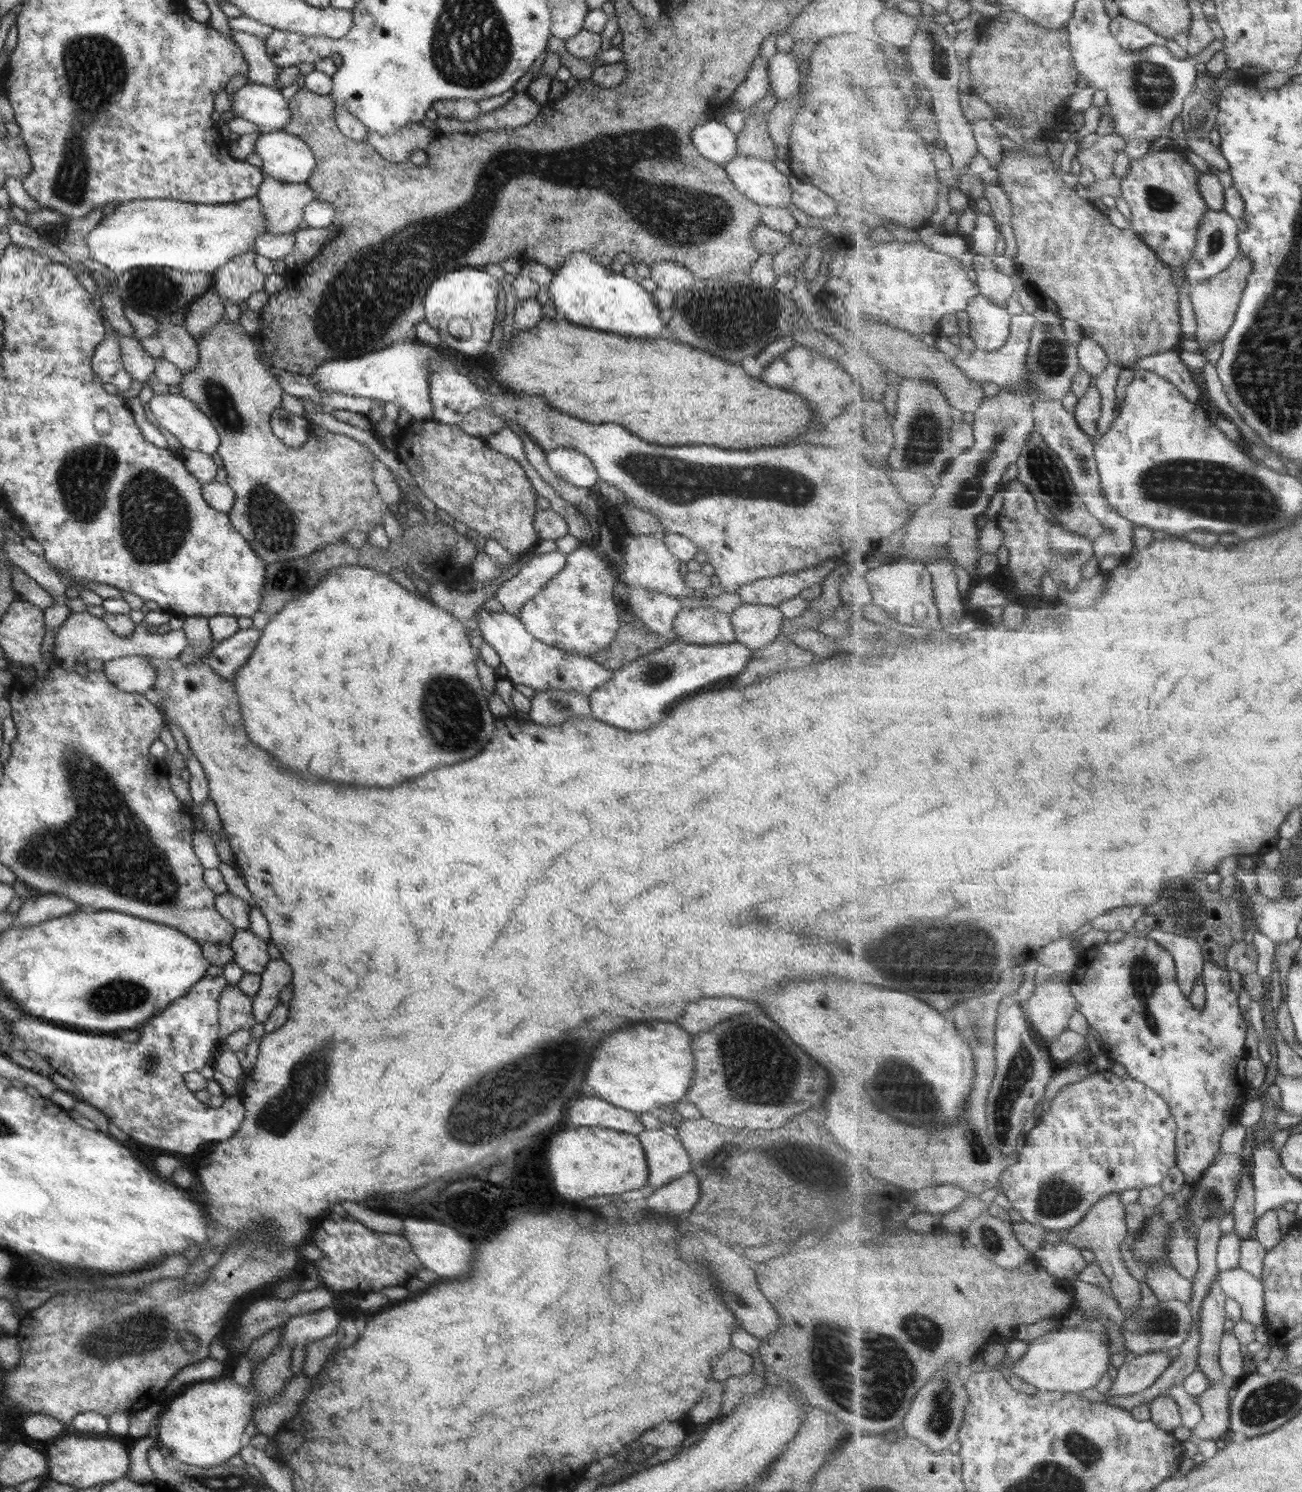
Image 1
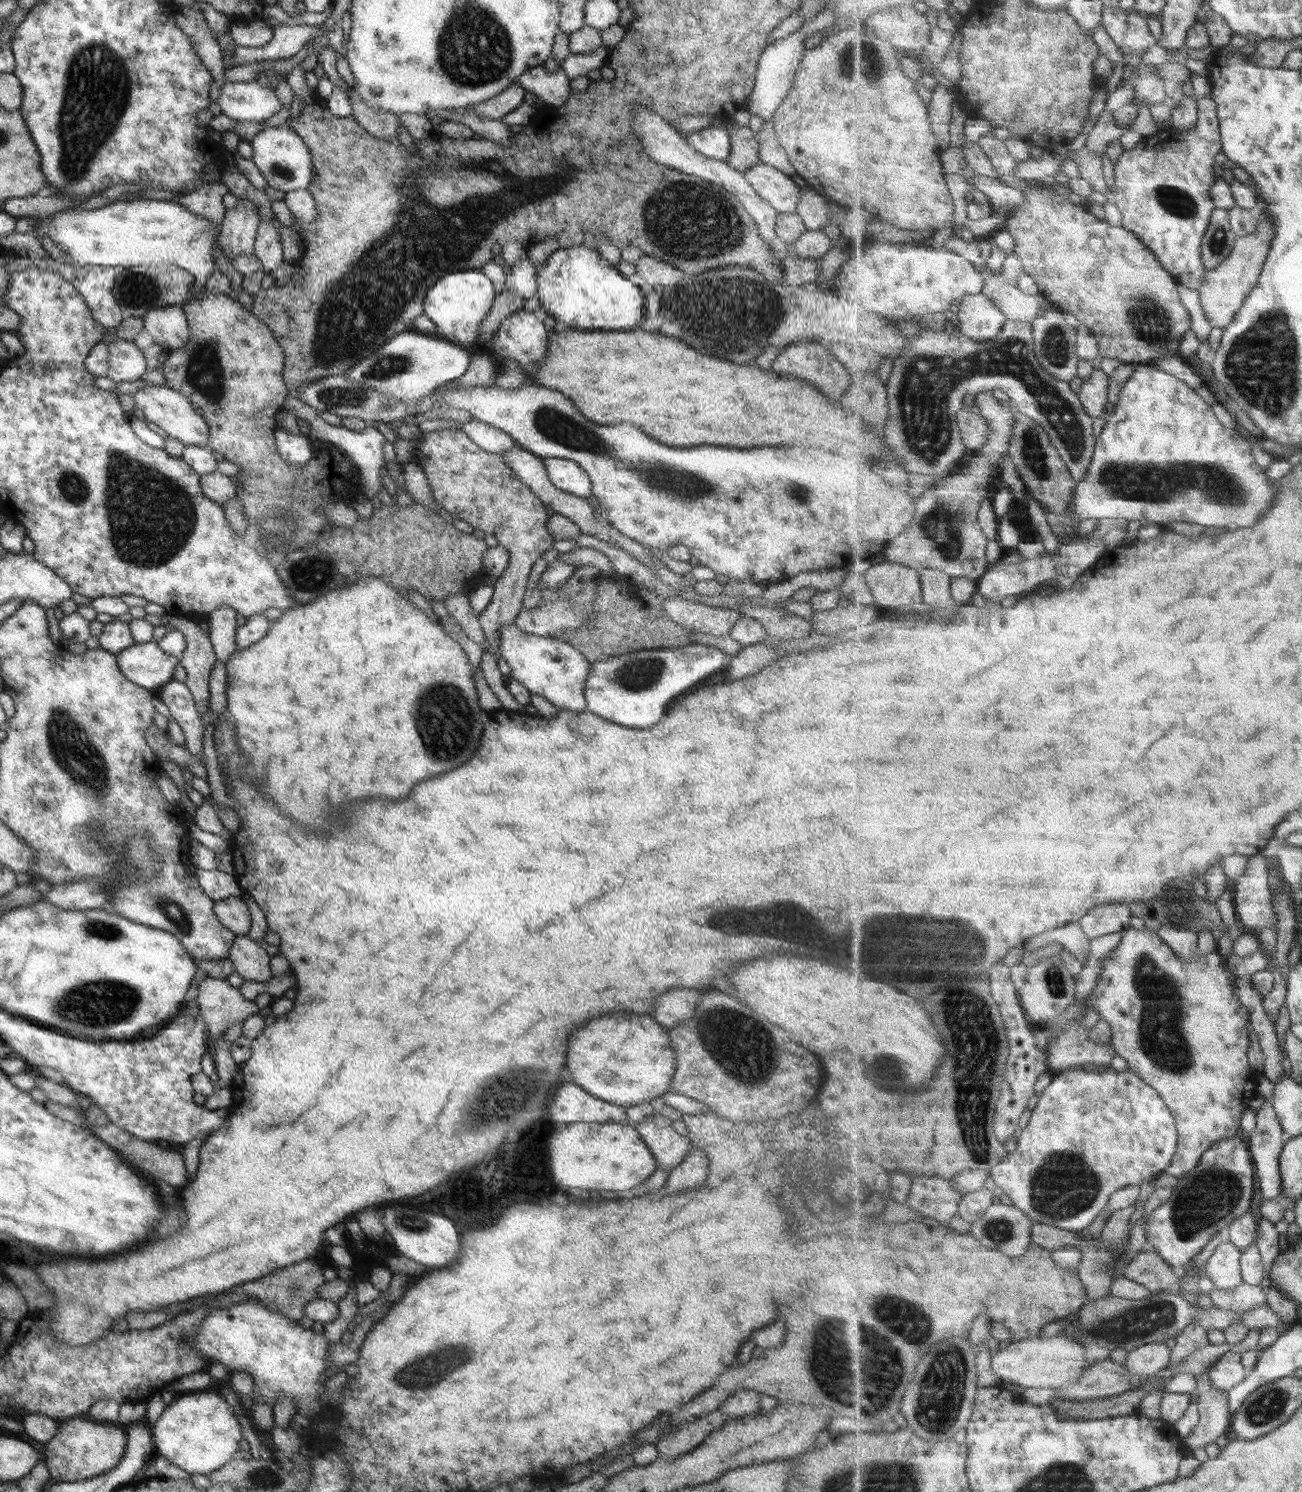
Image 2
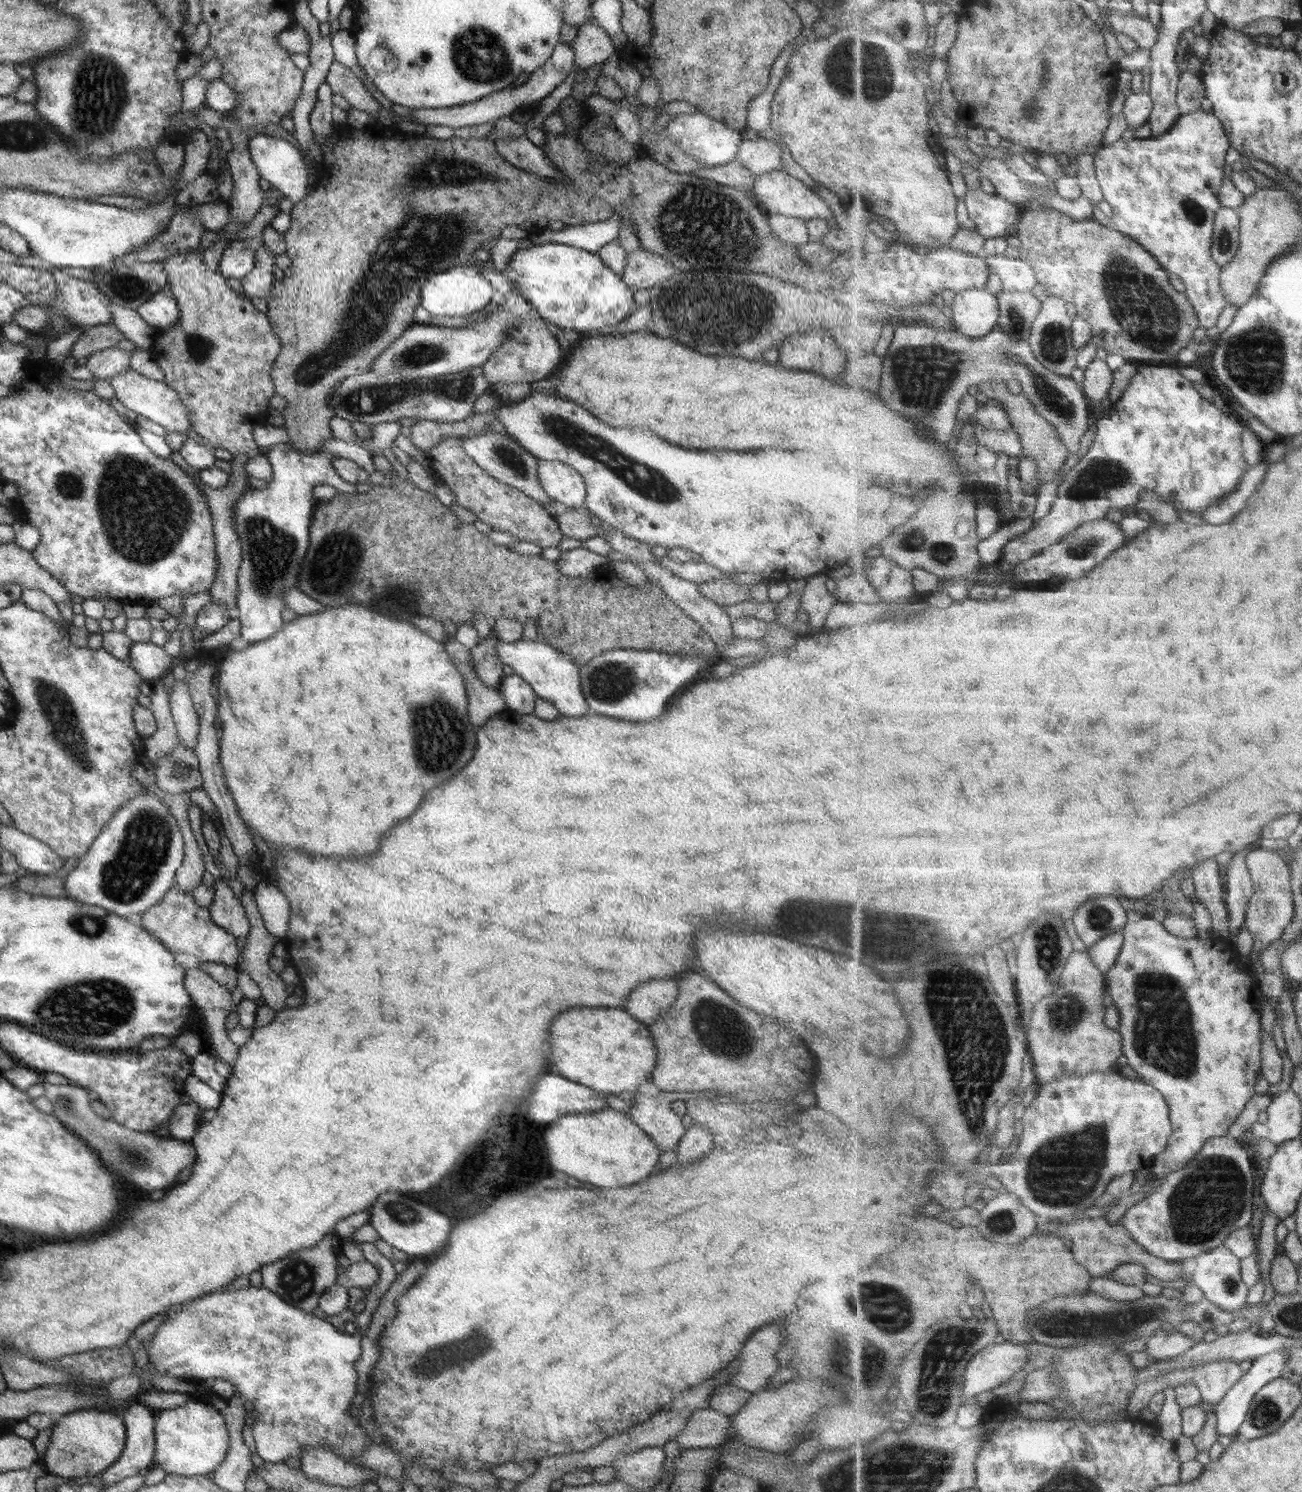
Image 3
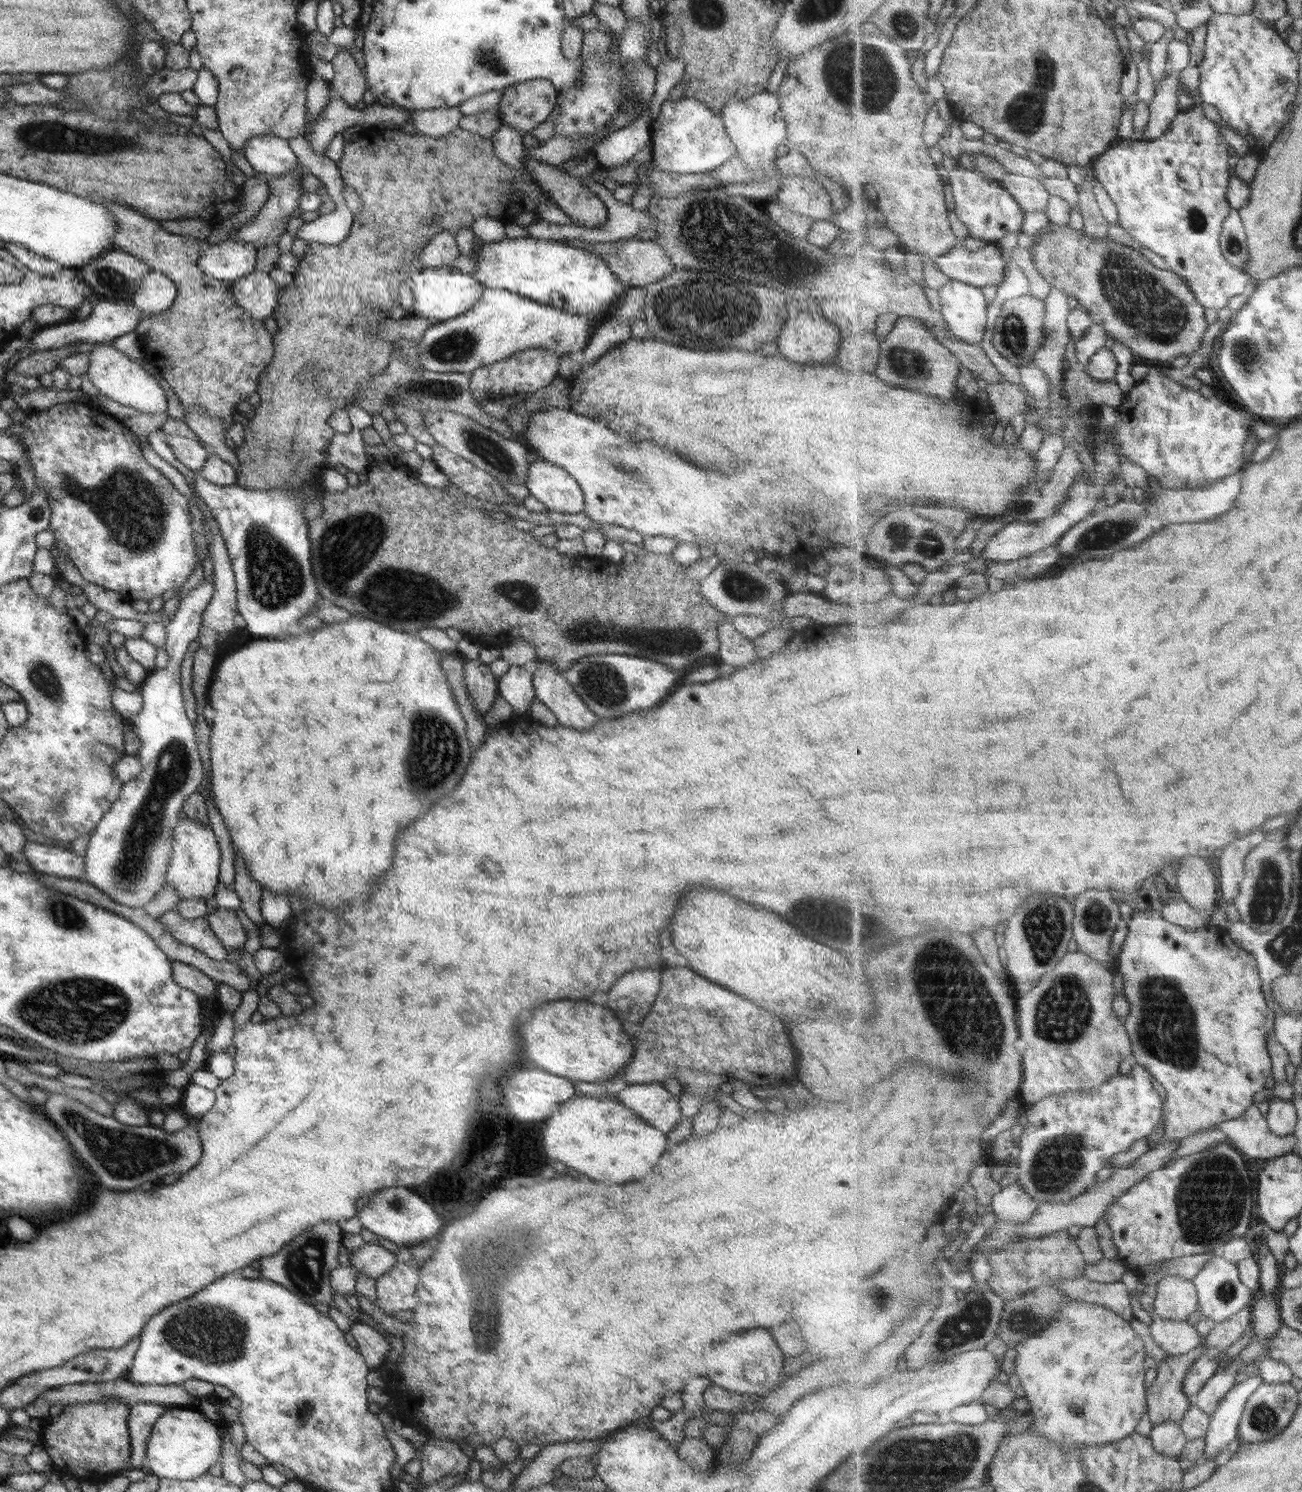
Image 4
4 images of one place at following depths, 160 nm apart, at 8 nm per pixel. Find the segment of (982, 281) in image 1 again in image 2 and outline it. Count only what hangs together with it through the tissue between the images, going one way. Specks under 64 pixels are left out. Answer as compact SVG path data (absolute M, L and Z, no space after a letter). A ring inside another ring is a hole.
M983 270L984 289L987 296L994 300L1008 320L1032 322L1040 316L1043 310L1043 302L1046 297L1043 294L1029 295L1023 292L1017 284L1008 282L1002 275L995 275L993 272Z

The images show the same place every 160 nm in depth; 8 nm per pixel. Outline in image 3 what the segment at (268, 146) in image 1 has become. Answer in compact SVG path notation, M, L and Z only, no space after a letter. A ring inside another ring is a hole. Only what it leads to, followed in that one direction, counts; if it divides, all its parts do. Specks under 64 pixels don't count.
M255 135L248 140L248 153L257 169L258 175L271 184L271 188L277 189L283 197L287 197L292 203L296 203L307 195L307 171L302 155L293 144L286 139L278 139L269 135Z

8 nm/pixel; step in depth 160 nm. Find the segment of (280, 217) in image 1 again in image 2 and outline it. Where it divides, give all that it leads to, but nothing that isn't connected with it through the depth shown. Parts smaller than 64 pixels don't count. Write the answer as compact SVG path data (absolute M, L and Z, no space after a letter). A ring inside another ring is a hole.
M260 219L252 254L255 255L263 270L271 274L282 263L282 248L278 228L267 219Z

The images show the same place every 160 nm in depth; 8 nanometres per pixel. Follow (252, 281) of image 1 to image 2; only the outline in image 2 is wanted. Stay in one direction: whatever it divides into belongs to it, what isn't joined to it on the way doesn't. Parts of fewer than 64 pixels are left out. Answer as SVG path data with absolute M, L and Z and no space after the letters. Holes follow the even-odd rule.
M236 198L237 207L225 210L216 237L221 252L230 262L240 254L252 254L256 228L261 219L250 200Z

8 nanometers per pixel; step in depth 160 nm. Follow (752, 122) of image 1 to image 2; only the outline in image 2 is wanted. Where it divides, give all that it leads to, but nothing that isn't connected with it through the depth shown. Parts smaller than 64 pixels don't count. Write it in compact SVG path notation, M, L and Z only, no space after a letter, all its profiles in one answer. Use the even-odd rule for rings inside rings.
M741 127L734 133L730 133L730 153L726 163L741 174L744 170L751 168L760 162L758 157L758 144L755 133L749 127Z

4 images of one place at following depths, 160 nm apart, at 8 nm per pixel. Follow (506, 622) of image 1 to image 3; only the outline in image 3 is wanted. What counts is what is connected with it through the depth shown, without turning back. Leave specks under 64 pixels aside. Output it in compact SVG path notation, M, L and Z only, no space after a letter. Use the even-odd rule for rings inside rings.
M538 637L533 640L517 639L510 643L499 641L496 651L502 664L510 666L513 673L521 677L537 697L552 704L559 715L580 717L591 713L580 689L579 666L567 653L554 649Z

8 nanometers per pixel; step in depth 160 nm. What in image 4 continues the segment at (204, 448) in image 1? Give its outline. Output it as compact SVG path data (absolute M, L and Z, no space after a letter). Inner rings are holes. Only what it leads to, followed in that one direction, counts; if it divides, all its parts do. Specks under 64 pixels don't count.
M112 342L96 343L91 351L87 352L90 363L84 376L92 382L95 389L104 394L107 399L120 405L135 409L140 414L158 415L166 412L167 402L164 391L157 380L143 371L141 365L131 361L124 353L112 347Z

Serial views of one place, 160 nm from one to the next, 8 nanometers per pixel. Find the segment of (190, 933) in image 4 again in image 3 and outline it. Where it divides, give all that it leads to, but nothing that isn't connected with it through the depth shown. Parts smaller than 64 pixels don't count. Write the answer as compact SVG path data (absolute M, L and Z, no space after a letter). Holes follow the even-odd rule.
M175 884L172 885L157 904L140 913L140 926L173 952L191 954L199 958L201 963L212 962L233 967L239 956L236 939L211 922L208 908L195 904L191 896L189 891L181 891Z

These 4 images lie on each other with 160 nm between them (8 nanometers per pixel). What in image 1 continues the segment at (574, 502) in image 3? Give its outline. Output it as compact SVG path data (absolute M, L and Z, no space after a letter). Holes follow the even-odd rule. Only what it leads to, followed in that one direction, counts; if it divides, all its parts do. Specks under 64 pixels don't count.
M559 447L549 450L545 454L545 462L547 462L549 470L554 472L556 478L573 486L579 488L593 486L598 477L595 466L589 462L587 456L571 449Z

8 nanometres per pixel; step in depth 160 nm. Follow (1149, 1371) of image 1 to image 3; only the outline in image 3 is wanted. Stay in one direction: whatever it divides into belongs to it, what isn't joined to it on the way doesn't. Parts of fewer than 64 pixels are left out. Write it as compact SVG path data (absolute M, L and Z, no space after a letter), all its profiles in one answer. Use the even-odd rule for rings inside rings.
M1177 1327L1172 1332L1158 1330L1145 1340L1146 1353L1152 1363L1181 1356L1181 1354L1189 1352L1196 1344L1196 1340L1182 1334Z

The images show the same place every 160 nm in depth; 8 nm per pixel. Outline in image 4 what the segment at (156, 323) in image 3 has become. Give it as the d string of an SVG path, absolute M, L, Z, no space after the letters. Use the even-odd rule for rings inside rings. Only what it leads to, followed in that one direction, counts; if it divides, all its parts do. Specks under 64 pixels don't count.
M152 270L140 280L131 303L141 317L149 317L167 310L173 304L175 295L175 285L158 270Z

